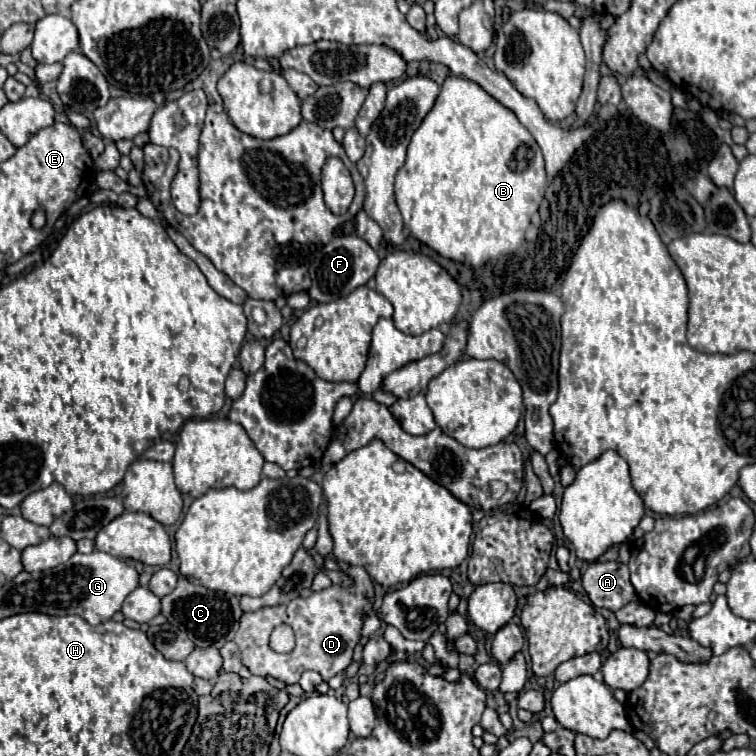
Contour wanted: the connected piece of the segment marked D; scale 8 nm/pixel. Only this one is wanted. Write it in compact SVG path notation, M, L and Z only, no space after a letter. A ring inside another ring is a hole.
M351 566L345 573L352 579L351 586L347 588L331 584L329 588L313 592L307 598L295 598L289 604L265 606L243 614L239 632L233 640L241 650L243 666L247 666L255 676L271 676L285 684L297 684L305 670L317 670L323 680L343 672L353 662L353 650L361 640L363 622L373 614L375 602L373 580L365 568ZM279 624L289 624L295 632L297 644L289 654L277 654L269 648L269 634Z

